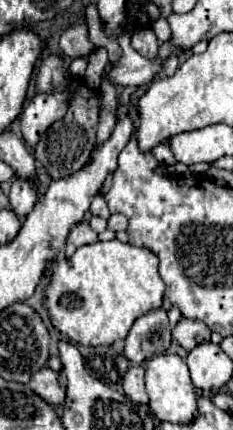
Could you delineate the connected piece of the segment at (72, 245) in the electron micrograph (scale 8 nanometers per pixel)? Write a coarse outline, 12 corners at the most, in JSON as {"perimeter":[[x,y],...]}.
{"perimeter":[[78,222],[64,246],[70,258],[84,244],[98,242],[88,222]]}

